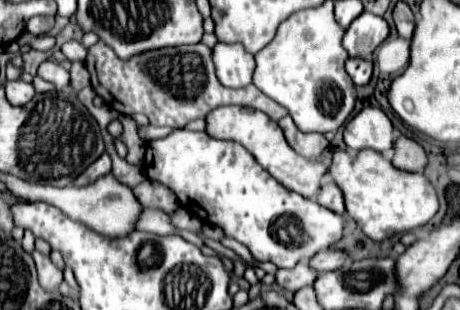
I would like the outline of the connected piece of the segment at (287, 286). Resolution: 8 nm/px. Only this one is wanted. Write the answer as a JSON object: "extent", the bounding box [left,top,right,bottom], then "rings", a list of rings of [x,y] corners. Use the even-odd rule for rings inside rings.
{"extent":[275,262,319,292],"rings":[[[299,262],[299,264],[297,264],[295,268],[291,268],[291,270],[279,268],[277,274],[275,274],[275,282],[277,282],[279,288],[295,292],[295,290],[299,290],[299,288],[303,288],[303,286],[307,286],[307,284],[313,284],[317,276],[319,276],[319,274],[317,274],[315,270],[311,270],[311,268],[307,266],[307,262]]]}

